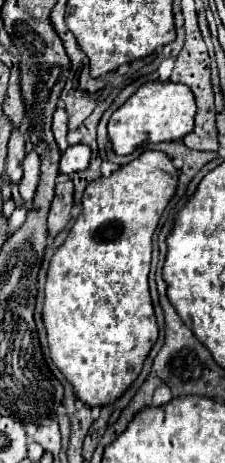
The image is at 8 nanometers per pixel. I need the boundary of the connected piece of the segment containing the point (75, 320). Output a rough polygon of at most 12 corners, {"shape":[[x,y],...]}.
{"shape":[[164,152],[86,186],[50,258],[50,358],[116,402],[158,338]]}

